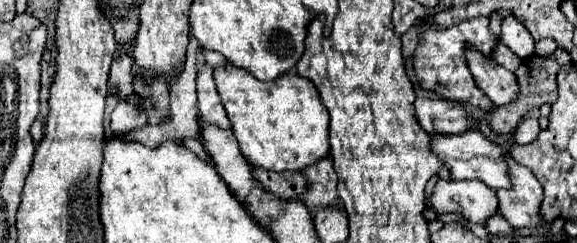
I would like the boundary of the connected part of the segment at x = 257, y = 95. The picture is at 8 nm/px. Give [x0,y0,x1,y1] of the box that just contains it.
[213,63,329,171]

